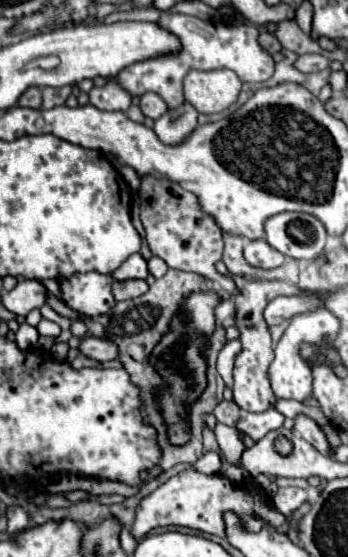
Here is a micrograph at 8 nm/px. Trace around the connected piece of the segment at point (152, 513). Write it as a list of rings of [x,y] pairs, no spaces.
[[[186,469],[170,477],[164,485],[160,485],[154,493],[150,493],[138,503],[132,535],[138,539],[156,527],[176,525],[176,527],[198,529],[202,533],[210,533],[210,535],[218,535],[226,539],[226,525],[224,525],[226,511],[236,513],[242,525],[246,525],[246,529],[250,529],[252,533],[264,527],[278,527],[286,521],[286,517],[278,509],[272,507],[270,499],[264,495],[262,489],[258,489],[256,483],[250,481],[250,489],[248,489],[248,485],[236,485],[222,473],[204,475],[204,473],[198,473],[196,469]]]

